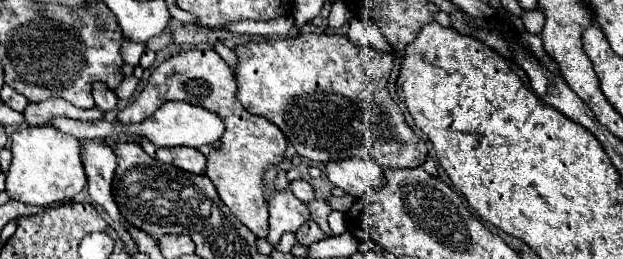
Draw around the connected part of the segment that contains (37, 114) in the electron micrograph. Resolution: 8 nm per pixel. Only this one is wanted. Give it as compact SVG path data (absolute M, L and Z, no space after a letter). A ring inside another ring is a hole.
M53 98L53 100L45 100L39 104L29 104L23 112L23 116L29 120L29 126L49 126L49 122L57 116L65 116L71 120L81 120L81 122L93 122L93 120L103 120L105 112L101 112L99 108L91 108L91 110L79 110L73 104L69 104L67 100L61 98Z

